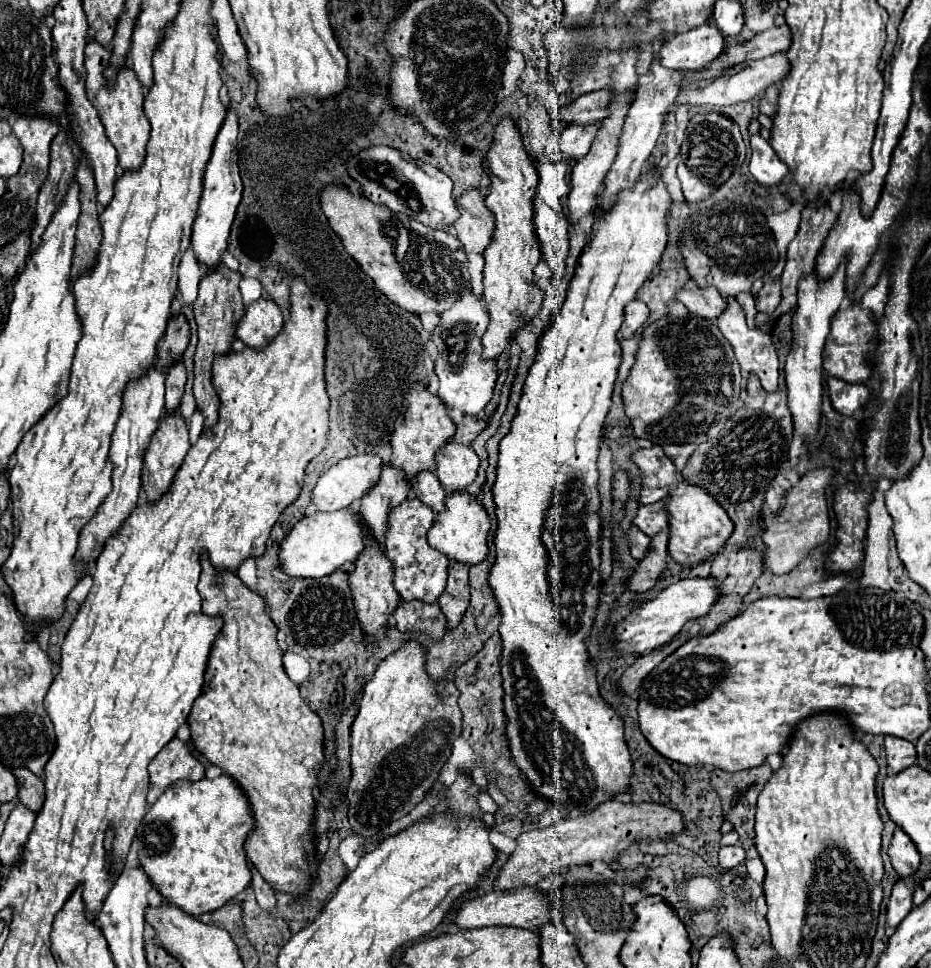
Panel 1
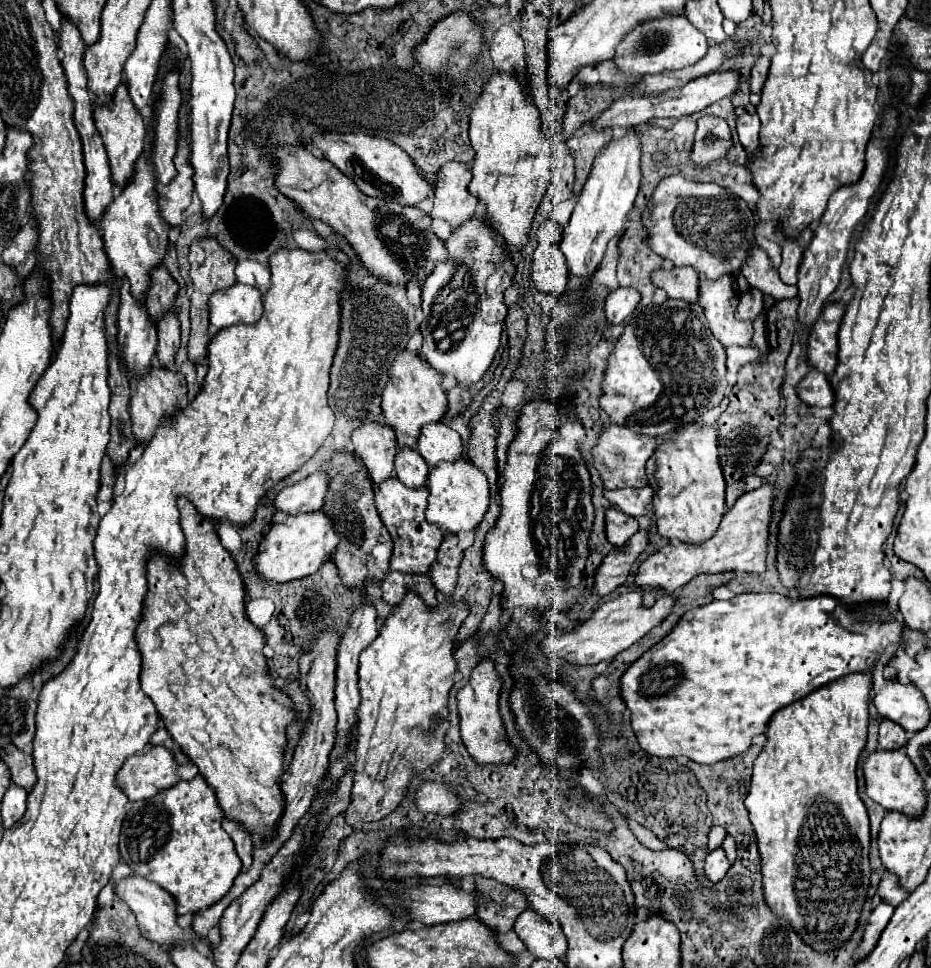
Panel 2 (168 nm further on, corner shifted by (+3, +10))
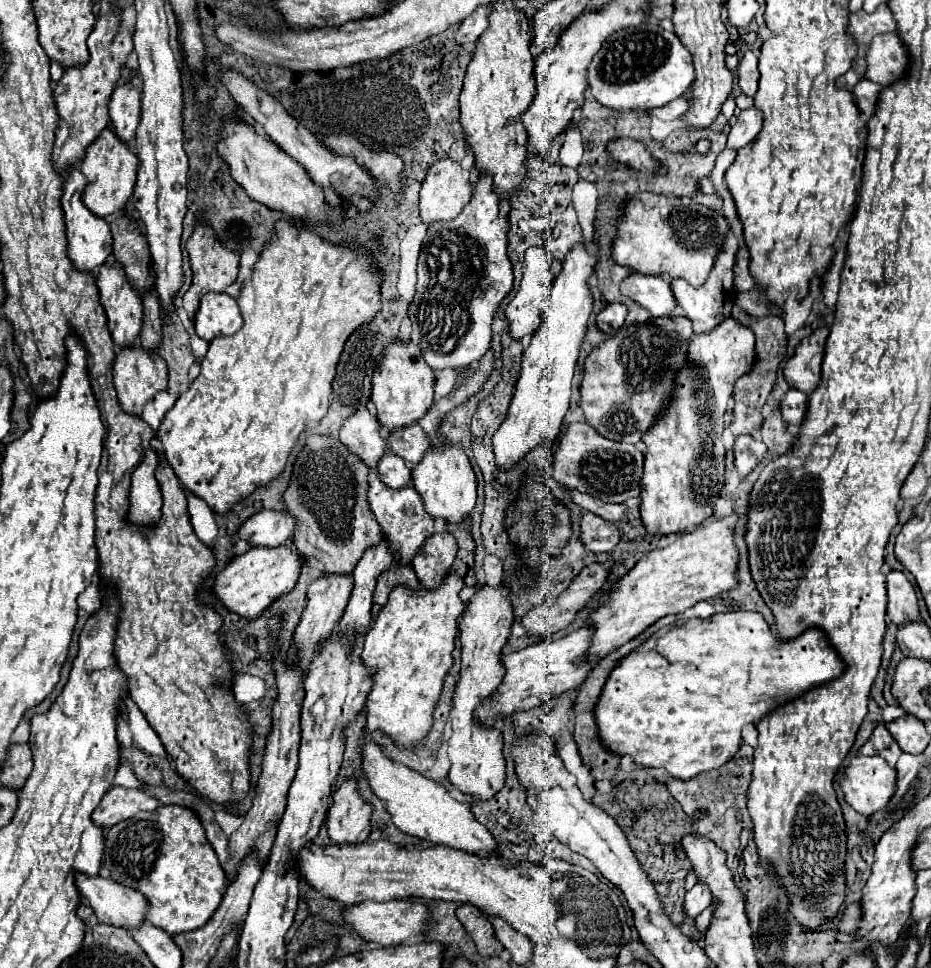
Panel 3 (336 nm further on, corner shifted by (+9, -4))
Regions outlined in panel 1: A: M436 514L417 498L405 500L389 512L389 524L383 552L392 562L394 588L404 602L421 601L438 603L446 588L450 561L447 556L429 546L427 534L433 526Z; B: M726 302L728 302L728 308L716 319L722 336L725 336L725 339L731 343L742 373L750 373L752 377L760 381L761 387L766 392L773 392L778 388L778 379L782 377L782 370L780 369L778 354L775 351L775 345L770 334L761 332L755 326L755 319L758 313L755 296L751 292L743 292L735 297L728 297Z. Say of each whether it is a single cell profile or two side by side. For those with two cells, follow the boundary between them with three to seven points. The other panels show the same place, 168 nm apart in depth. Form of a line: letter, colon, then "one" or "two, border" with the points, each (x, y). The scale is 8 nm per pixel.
A: one
B: two, border (735, 297), (735, 300), (745, 314), (744, 319), (746, 323), (756, 329)

